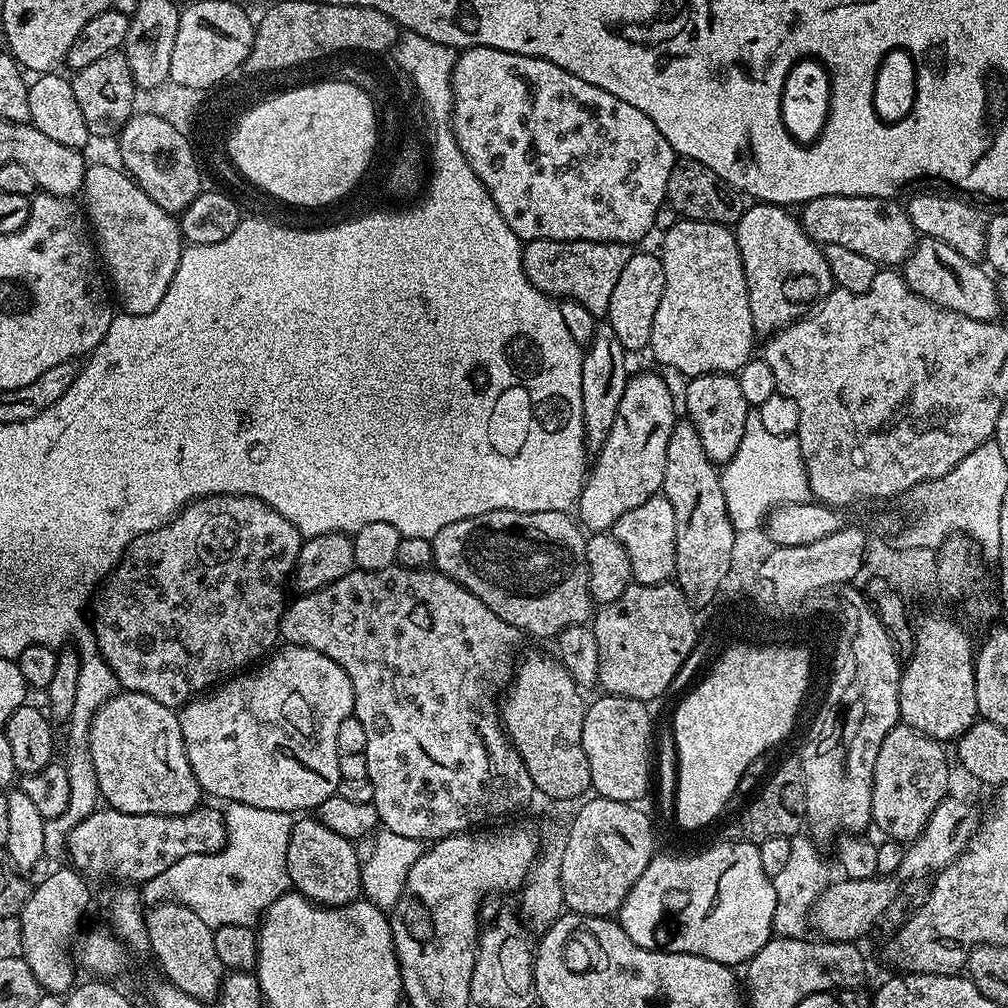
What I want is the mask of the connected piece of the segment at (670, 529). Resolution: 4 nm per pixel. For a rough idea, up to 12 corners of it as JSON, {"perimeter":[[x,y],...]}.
{"perimeter":[[663,494],[618,518],[635,583],[676,570],[674,506]]}

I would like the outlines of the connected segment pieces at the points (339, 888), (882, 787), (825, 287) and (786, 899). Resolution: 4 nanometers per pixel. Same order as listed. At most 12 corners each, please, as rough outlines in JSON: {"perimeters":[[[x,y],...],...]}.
{"perimeters":[[[319,818],[293,823],[291,887],[325,908],[361,899],[361,853]],[[909,724],[874,762],[872,824],[911,842],[949,795],[945,745]],[[787,207],[734,225],[760,334],[829,296],[821,245]],[[795,833],[772,879],[777,937],[802,938],[829,874],[809,835]]]}

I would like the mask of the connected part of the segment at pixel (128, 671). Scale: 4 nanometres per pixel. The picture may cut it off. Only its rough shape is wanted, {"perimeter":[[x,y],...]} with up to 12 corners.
{"perimeter":[[202,496],[90,608],[117,685],[179,710],[281,639],[300,531]]}

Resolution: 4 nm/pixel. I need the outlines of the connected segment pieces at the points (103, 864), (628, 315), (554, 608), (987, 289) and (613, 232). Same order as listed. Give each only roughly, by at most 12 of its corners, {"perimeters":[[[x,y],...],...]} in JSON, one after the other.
{"perimeters":[[[225,813],[126,814],[70,830],[85,877],[141,886],[225,846]],[[633,251],[606,323],[629,353],[649,347],[662,302],[659,255]],[[494,510],[432,537],[443,576],[527,635],[594,612],[568,512]],[[929,236],[902,265],[914,294],[966,318],[1002,311],[989,269]],[[466,48],[450,127],[521,241],[635,245],[678,154],[549,60]]]}

